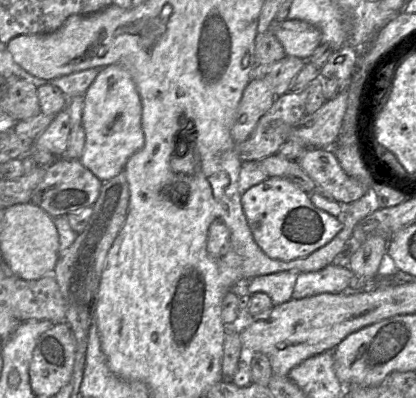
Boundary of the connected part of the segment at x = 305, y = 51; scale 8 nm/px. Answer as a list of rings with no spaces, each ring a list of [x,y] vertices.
[[[302,20],[273,21],[270,31],[284,48],[285,54],[305,61],[322,44],[320,30]]]

